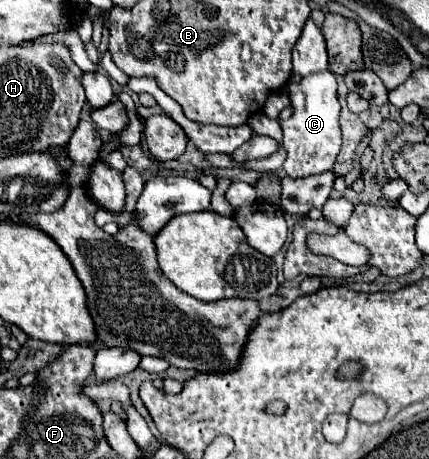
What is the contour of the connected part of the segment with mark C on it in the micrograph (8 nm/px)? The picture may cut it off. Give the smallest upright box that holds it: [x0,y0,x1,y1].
[282,73,342,177]

